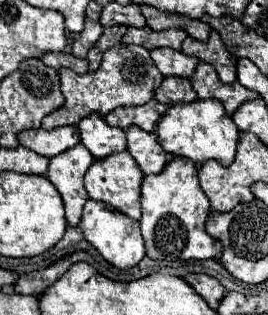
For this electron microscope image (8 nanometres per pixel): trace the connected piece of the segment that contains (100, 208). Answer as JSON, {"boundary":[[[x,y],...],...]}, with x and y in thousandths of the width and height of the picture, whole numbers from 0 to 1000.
{"boundary":[[[328,632],[321,651],[313,651],[299,727],[313,740],[313,759],[328,771],[343,771],[373,797],[373,810],[403,835],[418,835],[425,848],[440,848],[440,854],[500,848],[545,810],[545,797],[537,797],[537,759],[530,759],[530,740],[522,740],[522,708],[500,702],[500,695],[478,695],[448,670],[403,657],[396,644]]]}

